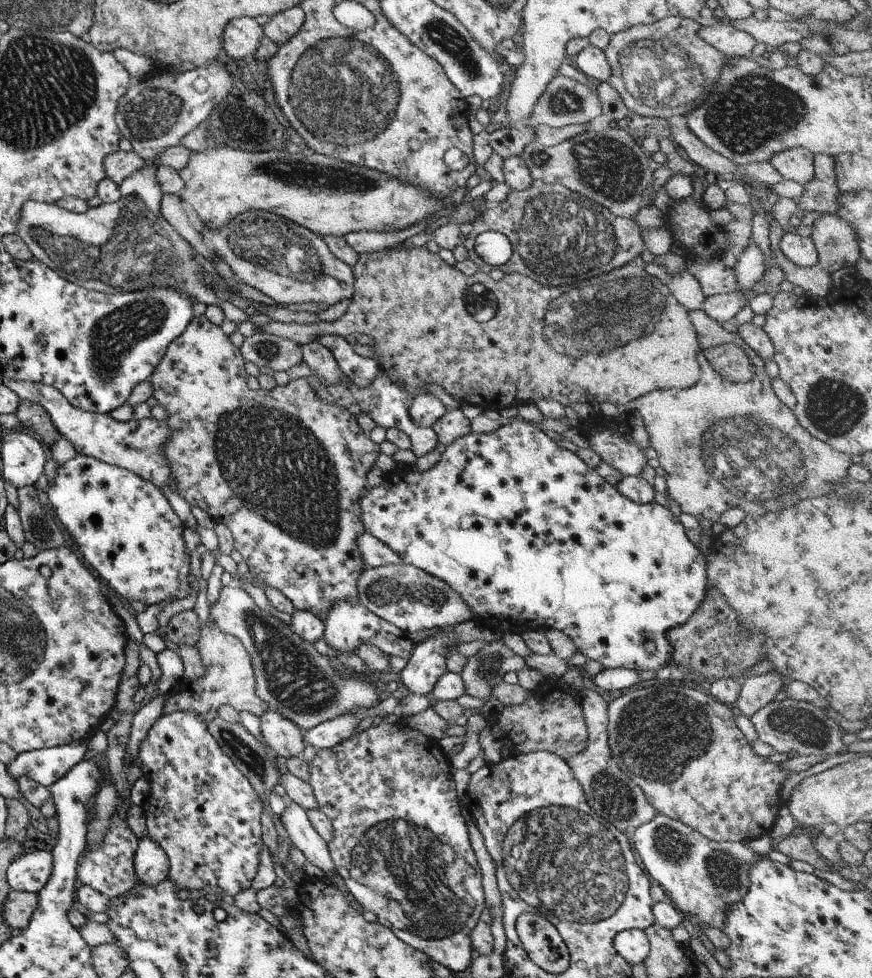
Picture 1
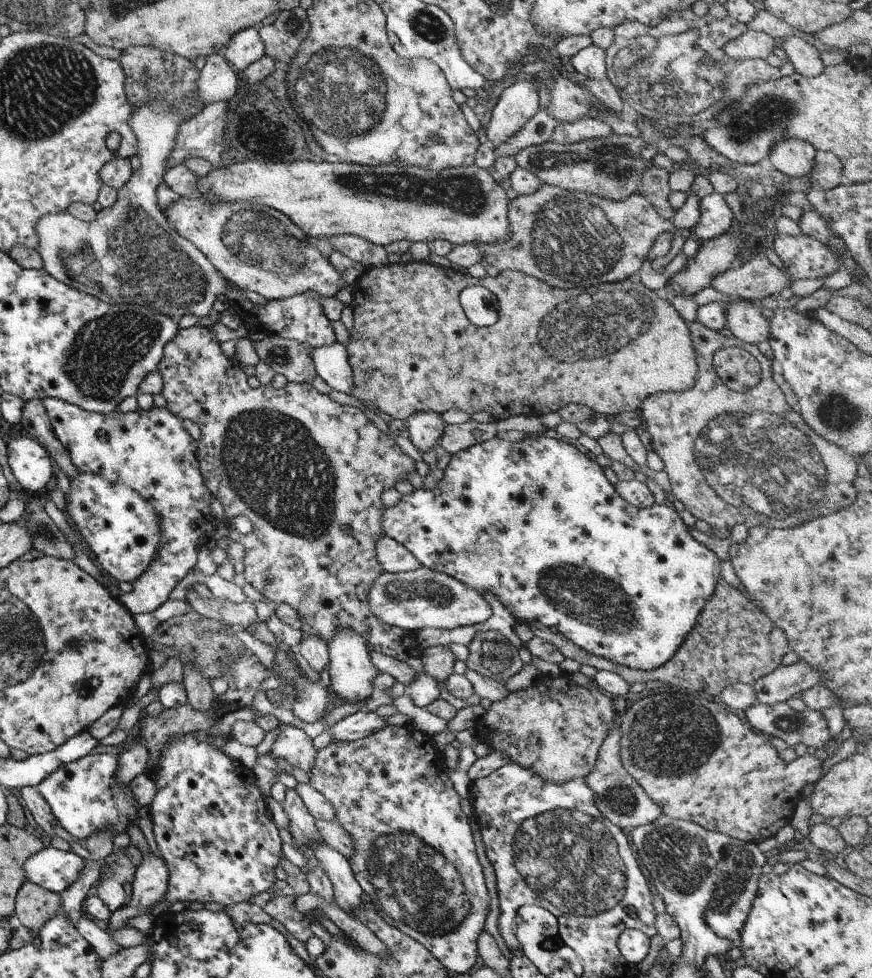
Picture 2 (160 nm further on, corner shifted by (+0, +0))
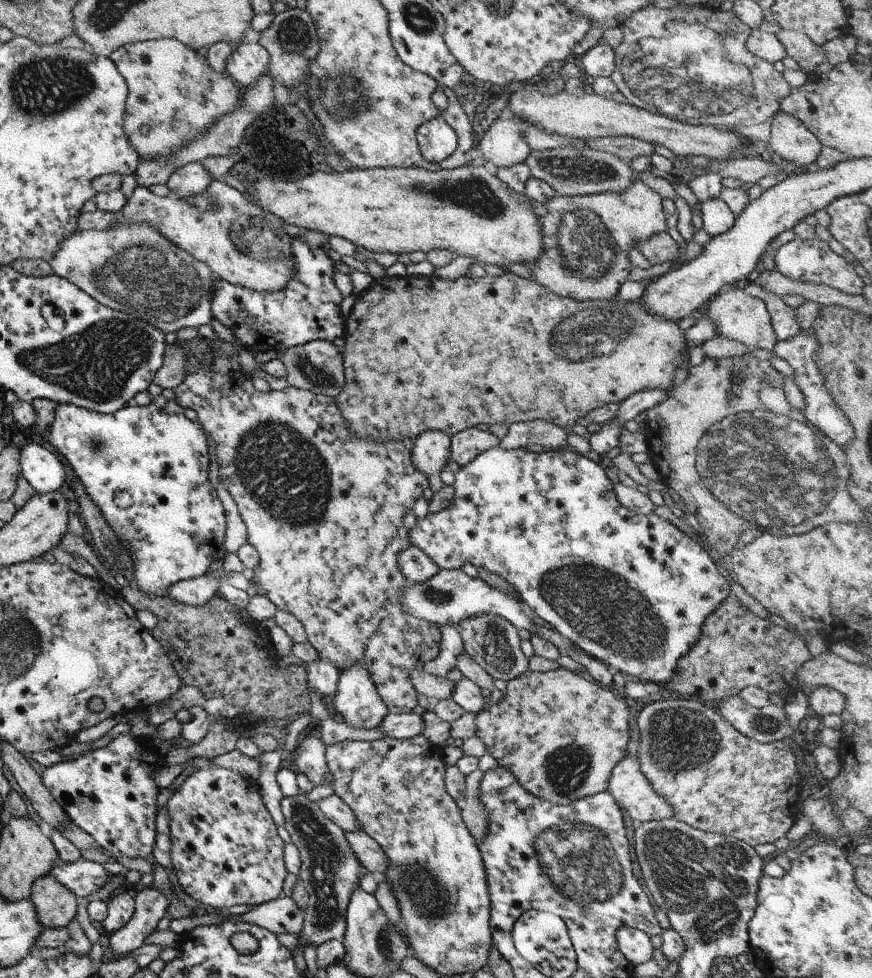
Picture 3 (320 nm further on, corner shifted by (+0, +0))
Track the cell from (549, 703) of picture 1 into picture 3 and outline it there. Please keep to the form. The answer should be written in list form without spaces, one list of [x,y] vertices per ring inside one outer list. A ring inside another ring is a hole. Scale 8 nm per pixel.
[[[559,667],[557,670],[549,670],[549,672],[523,672],[516,678],[507,681],[507,686],[502,694],[503,698],[495,704],[491,704],[489,708],[482,709],[475,716],[475,736],[481,740],[485,750],[490,754],[498,763],[498,766],[509,770],[517,783],[524,789],[537,796],[537,798],[543,798],[551,804],[559,804],[559,806],[565,806],[567,802],[575,802],[577,798],[585,798],[589,794],[597,794],[597,792],[604,792],[607,789],[607,782],[611,775],[611,768],[621,760],[623,752],[626,750],[627,742],[629,740],[629,712],[627,704],[624,702],[623,695],[620,692],[614,691],[612,687],[602,688],[597,686],[595,682],[591,680],[585,680],[581,678],[578,672],[570,672],[565,668]]]

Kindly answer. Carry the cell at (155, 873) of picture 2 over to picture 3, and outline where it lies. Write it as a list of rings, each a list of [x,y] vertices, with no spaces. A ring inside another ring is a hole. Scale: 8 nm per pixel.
[[[145,886],[134,897],[134,908],[131,918],[111,932],[109,950],[111,954],[125,957],[143,944],[143,940],[156,930],[157,922],[165,917],[169,902],[158,889]]]

